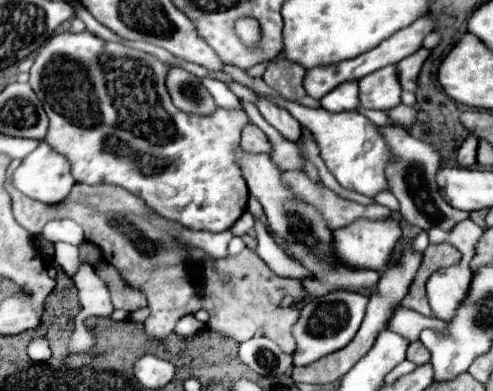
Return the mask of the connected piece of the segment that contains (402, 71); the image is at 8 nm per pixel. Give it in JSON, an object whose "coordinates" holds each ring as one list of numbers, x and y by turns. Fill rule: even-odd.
{"coordinates":[[419,49,419,51,415,51,413,55,409,55,409,57,405,57,403,61,397,63,403,91,417,91,419,71,421,71,421,67,423,67,423,63,425,63,425,59,427,59,429,55,431,55,429,49]]}

